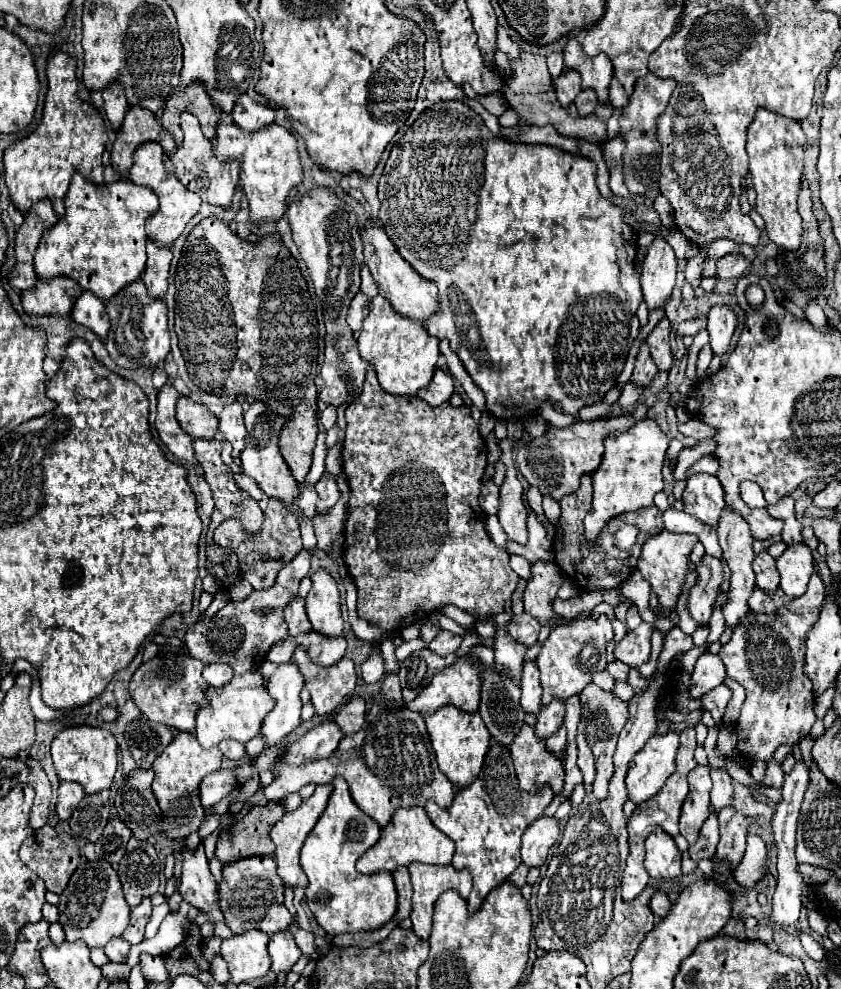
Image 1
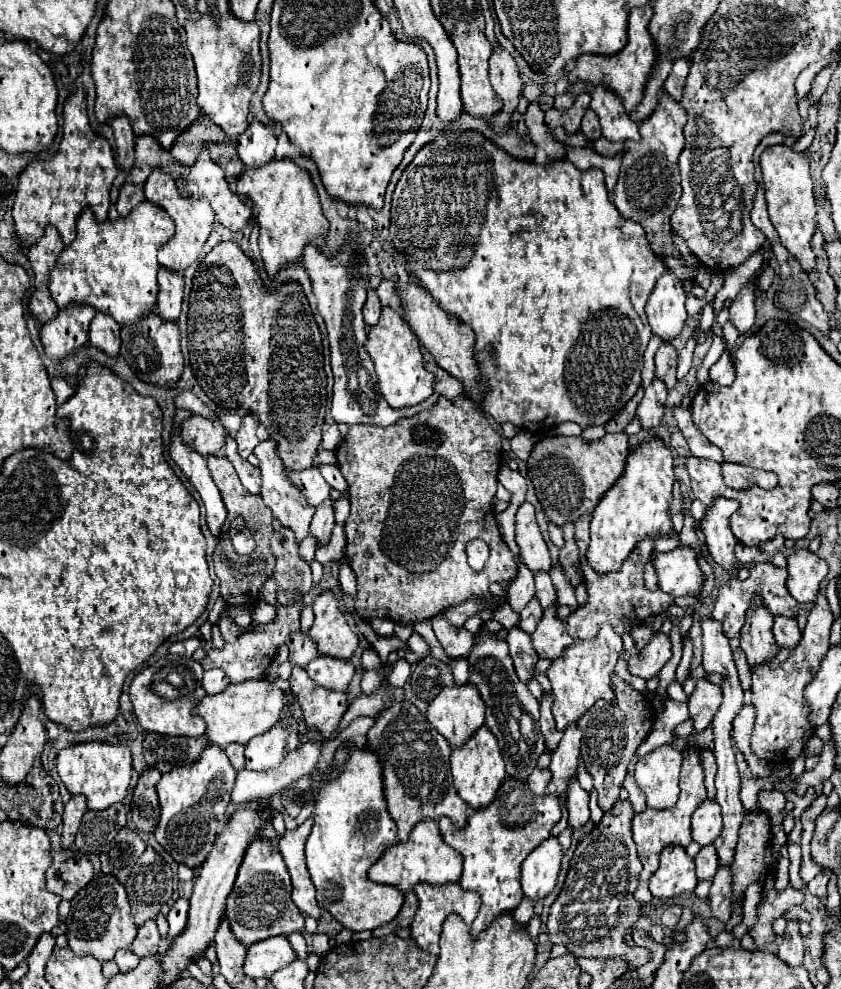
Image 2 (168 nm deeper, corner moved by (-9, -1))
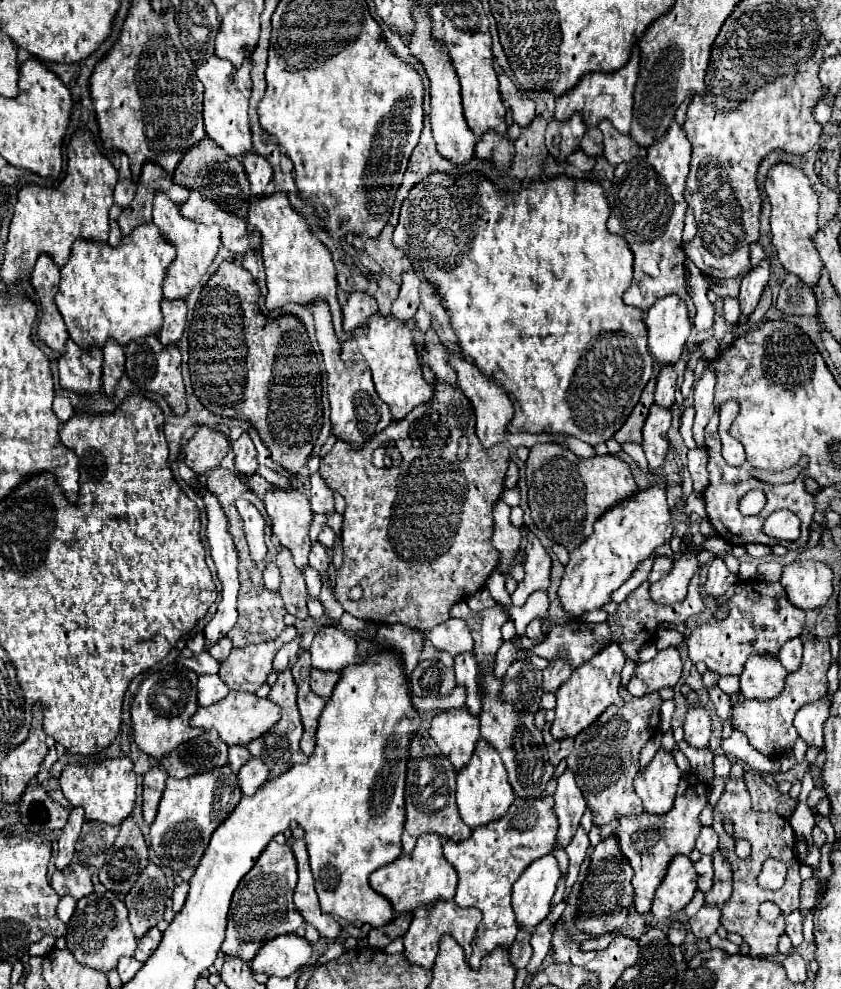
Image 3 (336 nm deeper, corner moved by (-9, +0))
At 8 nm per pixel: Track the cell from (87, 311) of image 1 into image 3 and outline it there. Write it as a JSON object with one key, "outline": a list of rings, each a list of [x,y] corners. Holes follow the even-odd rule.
{"outline":[[[106,340],[104,348],[104,362],[102,362],[102,390],[112,396],[118,378],[122,376],[124,370],[124,350],[120,344],[116,344],[114,340]]]}

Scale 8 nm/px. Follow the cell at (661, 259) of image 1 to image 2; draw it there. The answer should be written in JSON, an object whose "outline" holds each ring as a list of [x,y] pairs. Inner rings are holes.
{"outline":[[[670,269],[658,279],[656,289],[652,291],[646,303],[646,317],[652,333],[662,341],[672,341],[680,335],[688,313],[686,313],[686,293],[682,283],[674,277]]]}

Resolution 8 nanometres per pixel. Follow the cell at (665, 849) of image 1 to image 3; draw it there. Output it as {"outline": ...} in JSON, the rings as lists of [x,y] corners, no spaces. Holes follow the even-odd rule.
{"outline":[[[674,856],[668,864],[666,876],[658,886],[652,902],[652,914],[658,920],[670,918],[682,910],[696,892],[696,870],[688,856]]]}

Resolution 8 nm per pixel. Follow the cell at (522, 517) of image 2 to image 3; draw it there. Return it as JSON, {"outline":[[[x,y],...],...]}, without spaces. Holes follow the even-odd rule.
{"outline":[[[524,528],[524,580],[518,584],[518,588],[512,594],[512,604],[522,606],[526,598],[536,590],[546,590],[550,586],[550,556],[536,538],[536,534],[530,528]]]}

